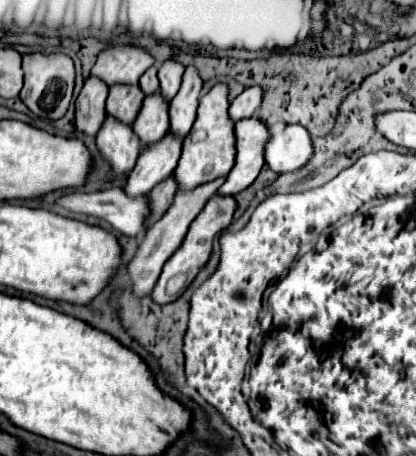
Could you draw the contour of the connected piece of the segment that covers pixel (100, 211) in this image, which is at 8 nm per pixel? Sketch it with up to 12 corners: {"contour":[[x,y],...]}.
{"contour":[[123,189],[69,193],[59,205],[105,219],[123,235],[143,235],[147,197]]}

